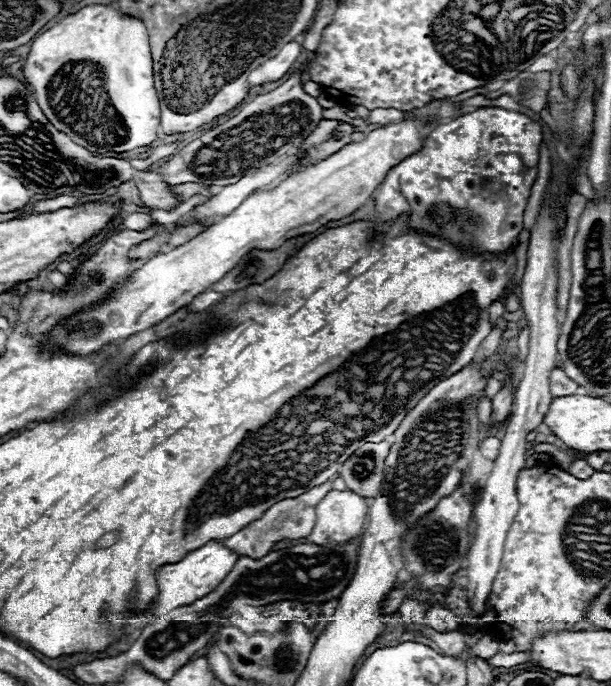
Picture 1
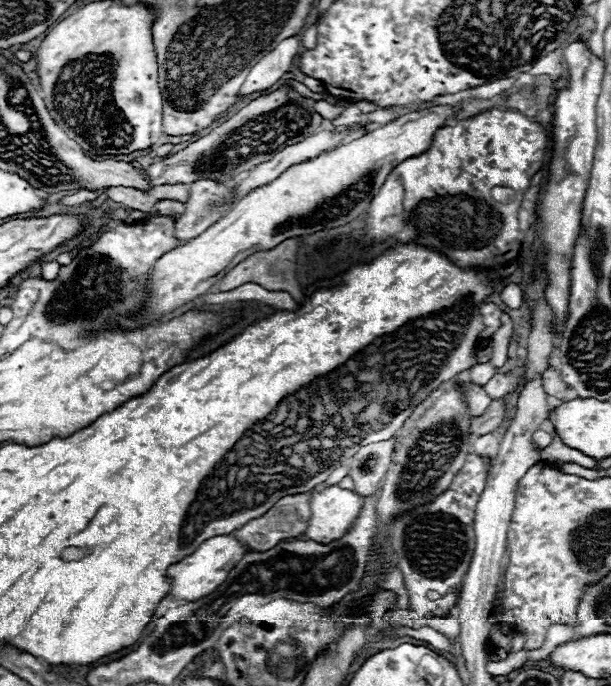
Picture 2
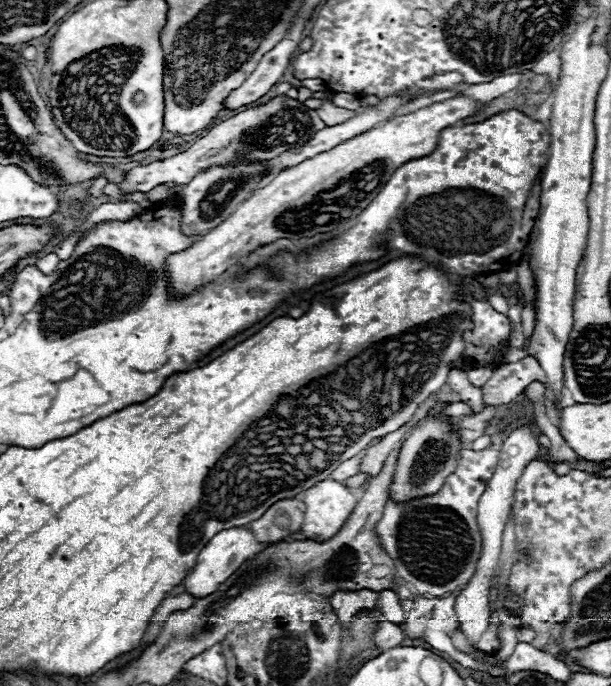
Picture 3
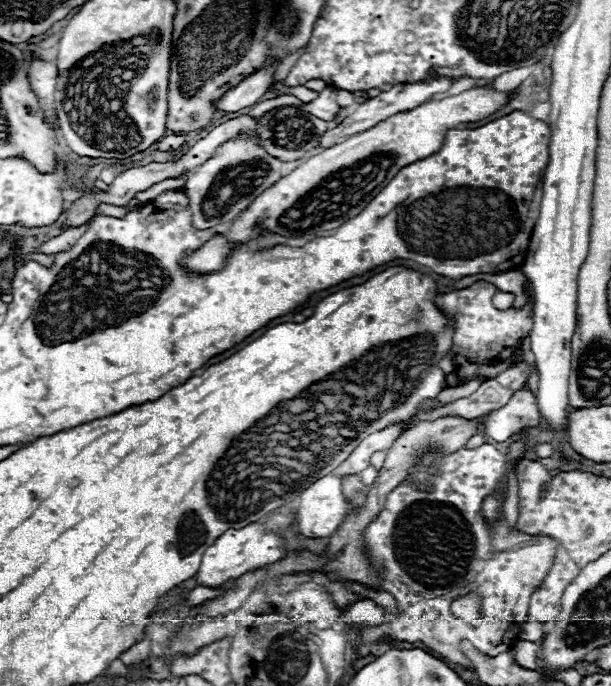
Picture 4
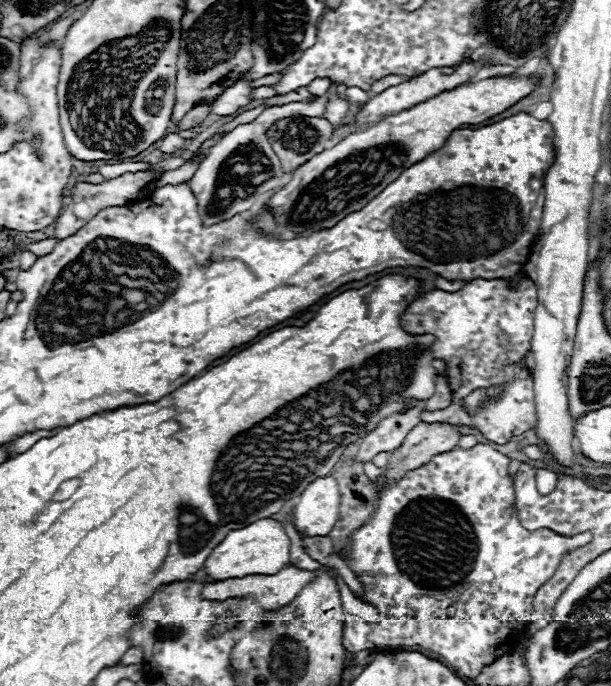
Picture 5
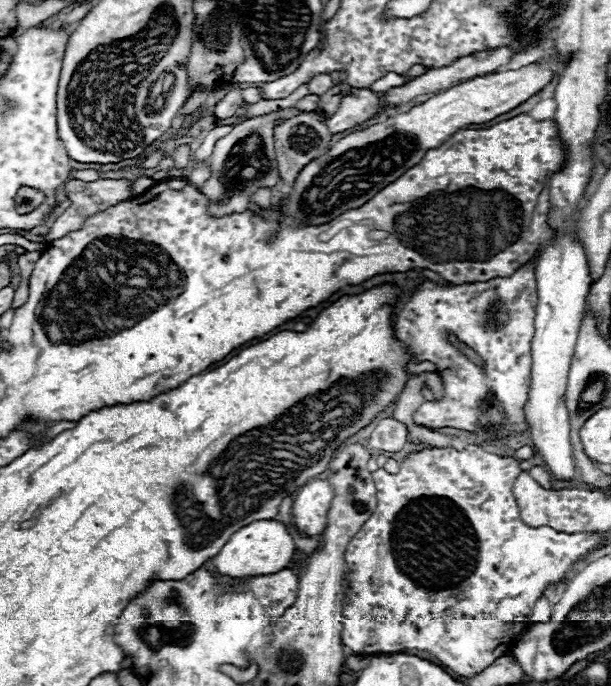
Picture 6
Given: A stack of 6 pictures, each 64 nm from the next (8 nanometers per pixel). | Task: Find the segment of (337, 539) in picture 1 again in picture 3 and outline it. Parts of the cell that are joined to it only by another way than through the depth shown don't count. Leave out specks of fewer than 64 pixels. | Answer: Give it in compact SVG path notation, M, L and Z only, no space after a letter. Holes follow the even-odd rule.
M332 478L320 480L302 494L306 504L304 522L300 532L314 542L328 540L342 528L350 512L356 508L356 496L342 484Z

